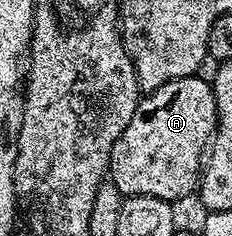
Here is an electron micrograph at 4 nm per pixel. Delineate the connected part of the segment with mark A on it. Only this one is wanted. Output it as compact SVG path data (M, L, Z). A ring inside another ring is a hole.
M198 75L179 77L162 87L145 92L134 111L134 119L126 123L126 131L114 143L110 180L125 198L156 196L158 199L178 203L183 197L197 192L206 150L216 131L216 100L211 81L203 81Z

